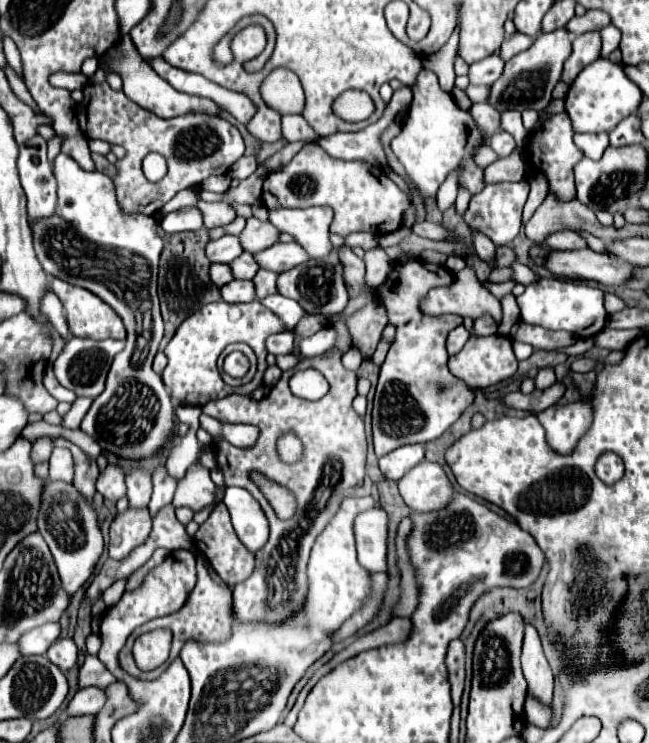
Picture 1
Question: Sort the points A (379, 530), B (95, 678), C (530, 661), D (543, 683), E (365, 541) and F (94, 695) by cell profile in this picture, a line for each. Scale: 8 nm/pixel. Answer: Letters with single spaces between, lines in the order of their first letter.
A E
B
C D
F

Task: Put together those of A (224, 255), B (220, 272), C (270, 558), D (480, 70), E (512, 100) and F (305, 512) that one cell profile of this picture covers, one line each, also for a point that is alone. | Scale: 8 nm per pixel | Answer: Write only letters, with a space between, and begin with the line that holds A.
A
B
C F
D
E

